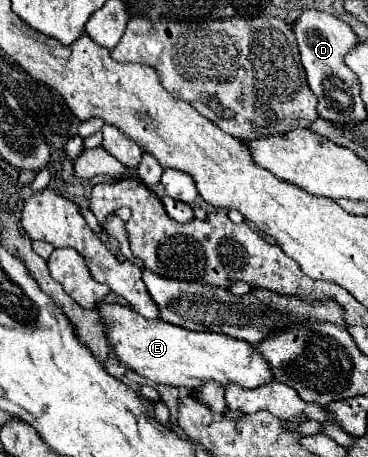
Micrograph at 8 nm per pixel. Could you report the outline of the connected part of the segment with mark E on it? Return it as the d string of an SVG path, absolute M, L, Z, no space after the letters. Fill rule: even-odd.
M100 301L98 309L108 325L108 339L118 359L154 383L198 389L206 381L216 381L222 387L228 387L228 383L238 383L244 389L254 389L264 383L272 383L274 379L270 363L240 339L232 339L220 333L188 331L162 319L150 321L134 309L120 307L116 303Z

